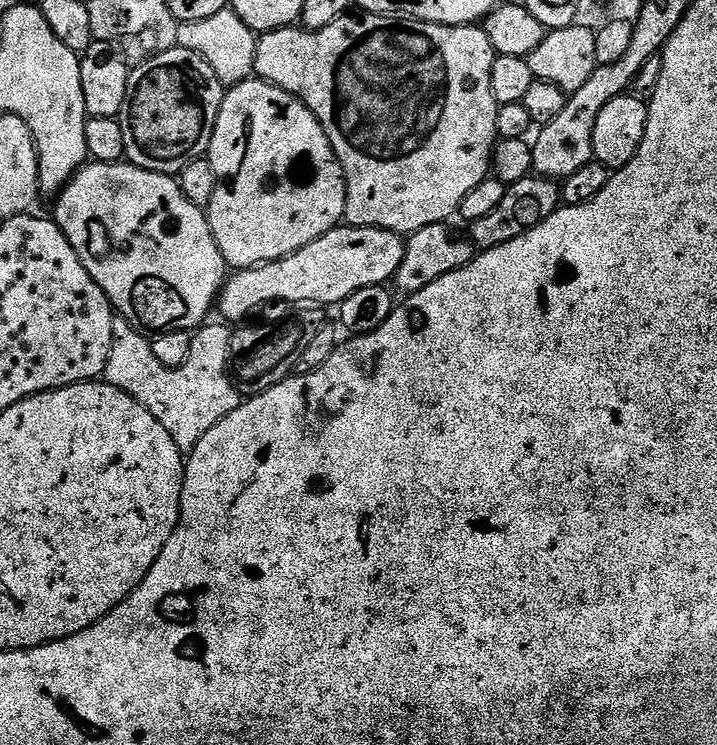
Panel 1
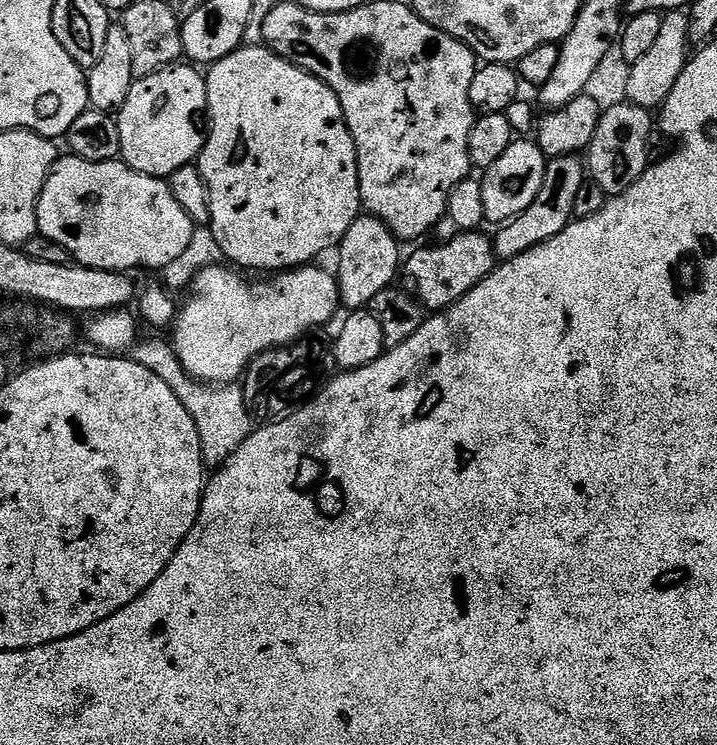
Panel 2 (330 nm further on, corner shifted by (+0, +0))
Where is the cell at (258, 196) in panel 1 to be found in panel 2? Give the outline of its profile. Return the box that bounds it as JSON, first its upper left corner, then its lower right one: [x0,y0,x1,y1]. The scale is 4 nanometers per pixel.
[198,46,361,274]

